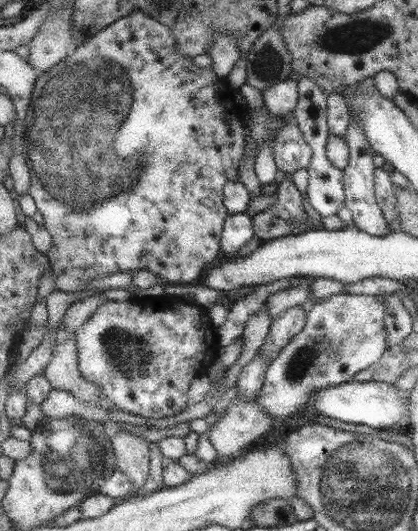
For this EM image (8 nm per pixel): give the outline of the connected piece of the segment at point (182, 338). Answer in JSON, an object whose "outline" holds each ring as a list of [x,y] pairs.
{"outline":[[[184,296],[132,297],[129,300],[107,300],[77,330],[80,368],[84,376],[96,383],[113,401],[116,409],[145,418],[161,419],[183,413],[189,402],[191,383],[207,375],[218,363],[218,328],[209,316],[209,309],[192,304]]]}

